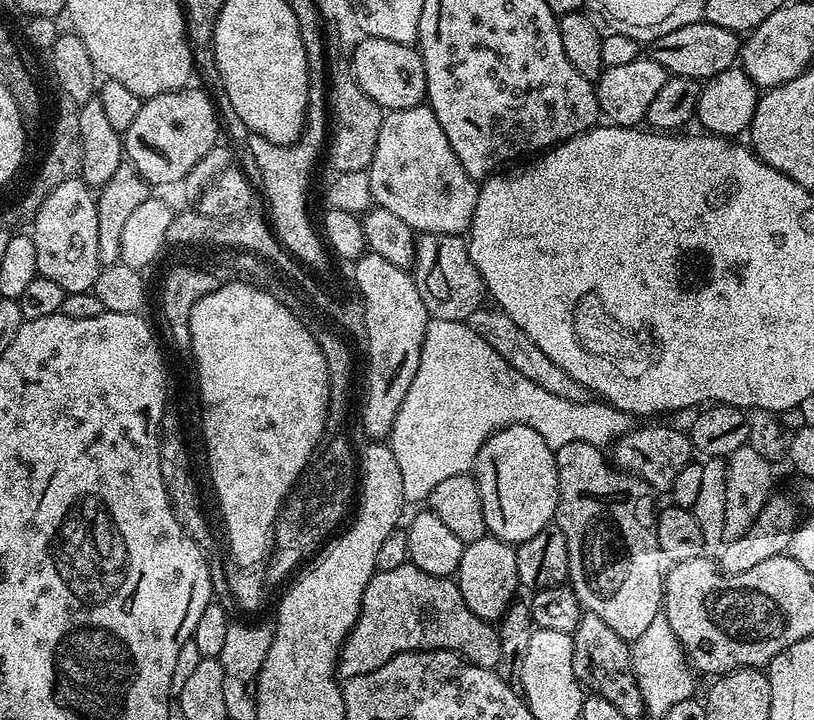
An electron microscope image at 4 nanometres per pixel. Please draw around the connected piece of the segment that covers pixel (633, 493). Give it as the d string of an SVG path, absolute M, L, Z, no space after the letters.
M570 442L555 449L558 470L558 502L554 523L566 534L566 550L570 558L567 583L580 599L583 611L598 614L618 638L637 640L664 607L666 561L658 546L657 493L642 478L610 463L601 449L586 442Z

